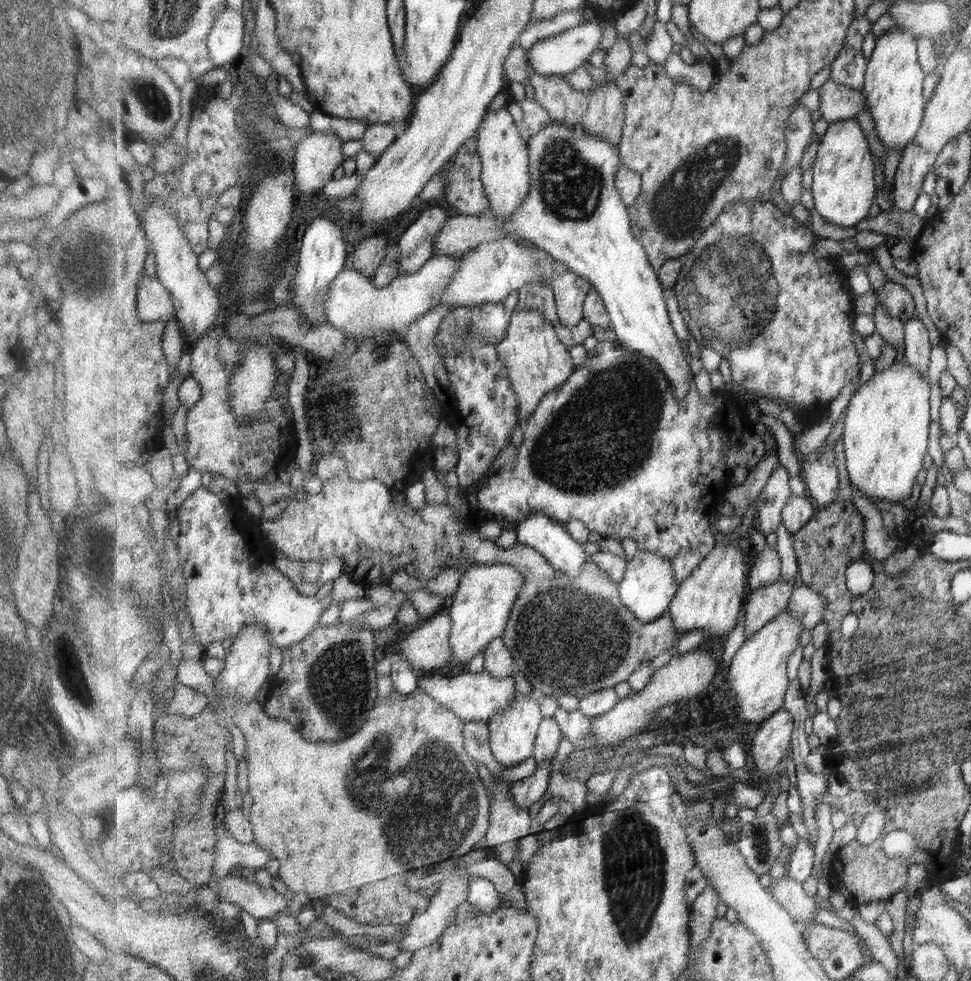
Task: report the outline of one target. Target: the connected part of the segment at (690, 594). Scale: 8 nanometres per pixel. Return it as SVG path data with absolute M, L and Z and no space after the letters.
M739 540L731 541L731 545L725 545L722 541L716 542L715 550L680 584L667 613L681 634L703 630L707 640L717 643L723 643L726 634L739 624L739 614L746 603L747 572L750 572L745 556L738 548Z

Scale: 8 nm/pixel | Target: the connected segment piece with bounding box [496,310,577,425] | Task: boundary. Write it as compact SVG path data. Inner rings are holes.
M521 310L513 314L505 341L496 347L500 360L508 368L508 378L519 398L519 418L527 423L553 390L561 389L576 370L570 348L560 339L553 323L545 318L541 310Z

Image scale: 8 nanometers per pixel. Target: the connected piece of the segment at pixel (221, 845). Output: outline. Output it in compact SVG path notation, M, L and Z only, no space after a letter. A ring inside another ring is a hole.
M224 789L217 794L215 802L215 826L217 826L217 858L213 866L213 878L207 885L213 892L217 891L218 880L223 878L229 872L239 868L265 869L266 865L274 860L273 854L270 854L261 844L254 842L252 844L238 844L235 838L232 838L228 832L224 832L221 820L226 816L226 807L222 800Z

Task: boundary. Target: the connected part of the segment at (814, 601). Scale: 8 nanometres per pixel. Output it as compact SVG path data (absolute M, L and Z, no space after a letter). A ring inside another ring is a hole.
M803 584L793 589L793 596L787 605L786 612L795 615L804 624L805 629L812 630L817 624L824 622L825 605L827 600L819 592Z

